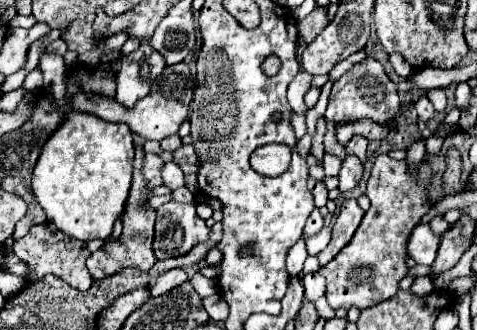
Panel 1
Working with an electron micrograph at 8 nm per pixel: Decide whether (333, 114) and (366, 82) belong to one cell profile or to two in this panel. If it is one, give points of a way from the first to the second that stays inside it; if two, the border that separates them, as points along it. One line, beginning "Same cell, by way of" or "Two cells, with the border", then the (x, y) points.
Same cell, by way of (344, 92)

